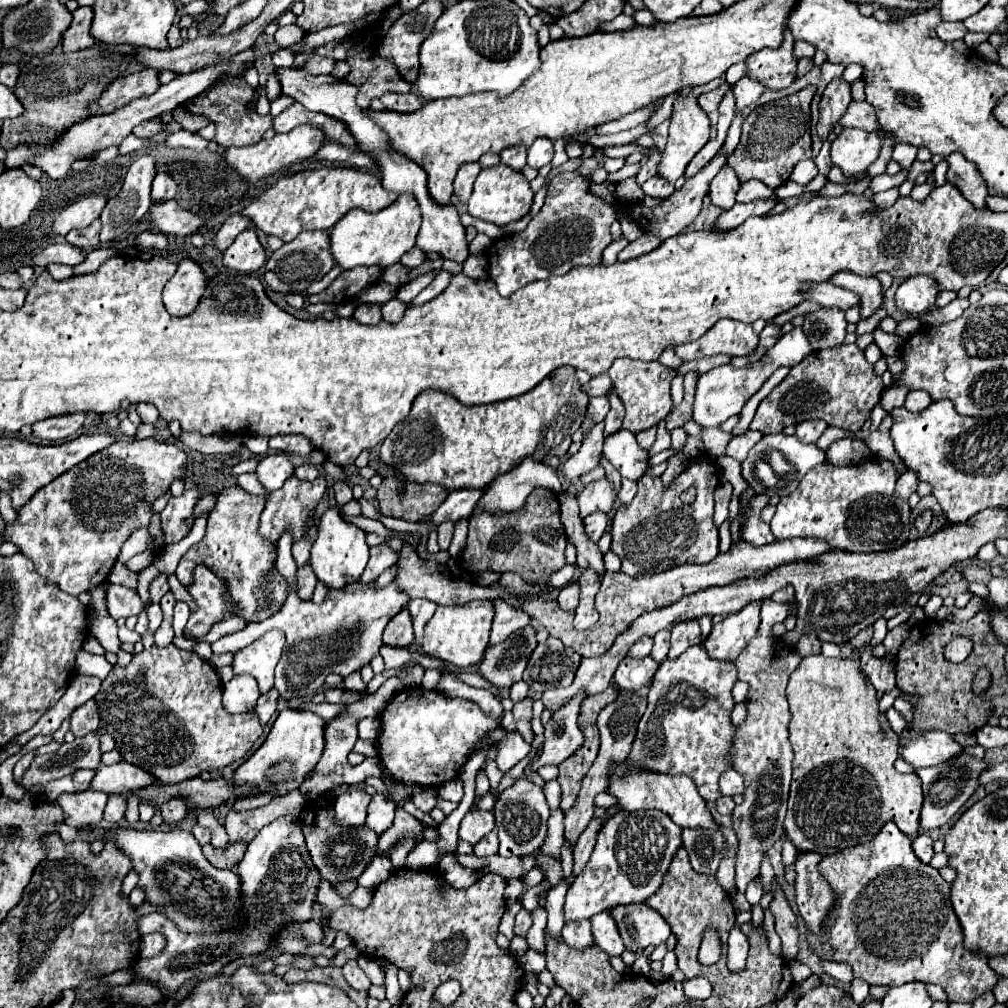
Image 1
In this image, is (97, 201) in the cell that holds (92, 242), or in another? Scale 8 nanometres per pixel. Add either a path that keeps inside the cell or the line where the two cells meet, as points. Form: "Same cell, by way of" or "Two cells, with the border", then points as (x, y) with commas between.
Two cells, with the border (63, 239), (72, 230), (87, 228), (92, 222), (101, 219)

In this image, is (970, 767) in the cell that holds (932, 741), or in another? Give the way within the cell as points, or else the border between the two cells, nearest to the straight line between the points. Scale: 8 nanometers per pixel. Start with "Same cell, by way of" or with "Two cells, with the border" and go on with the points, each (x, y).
Two cells, with the border (915, 770), (922, 769), (923, 767), (943, 765), (947, 761), (951, 761), (955, 757), (960, 756), (961, 751), (963, 749)

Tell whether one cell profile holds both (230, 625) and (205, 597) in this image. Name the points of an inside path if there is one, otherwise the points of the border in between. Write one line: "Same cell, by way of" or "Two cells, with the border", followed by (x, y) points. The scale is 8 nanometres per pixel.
Two cells, with the border (189, 637), (202, 637), (210, 631), (213, 625), (229, 617)

